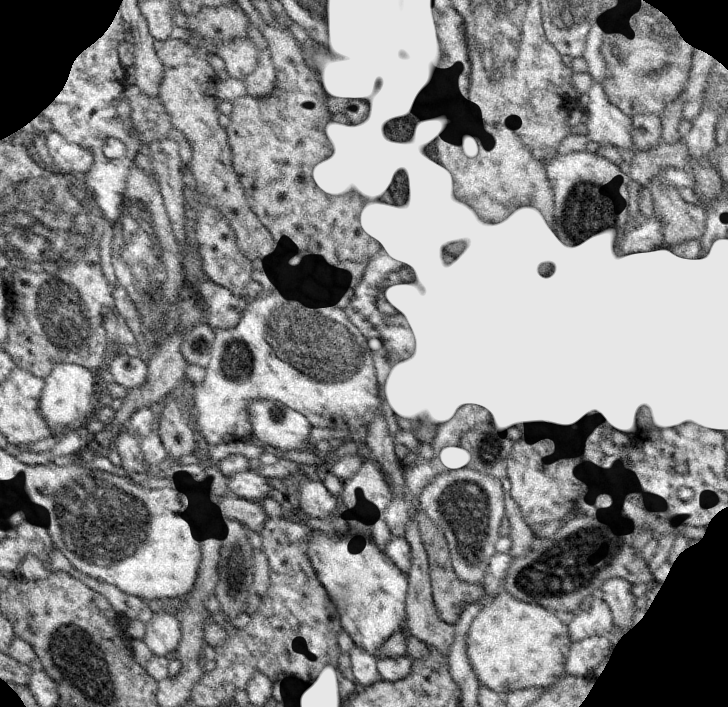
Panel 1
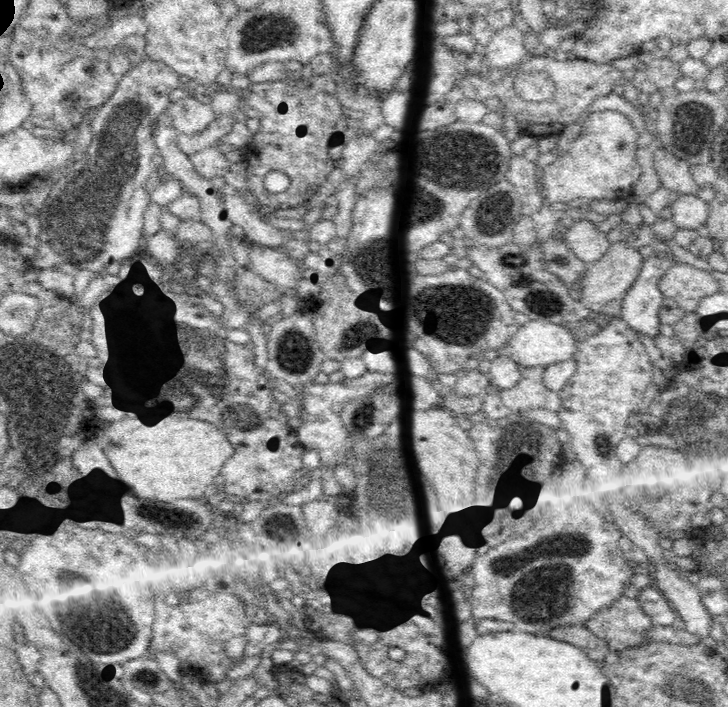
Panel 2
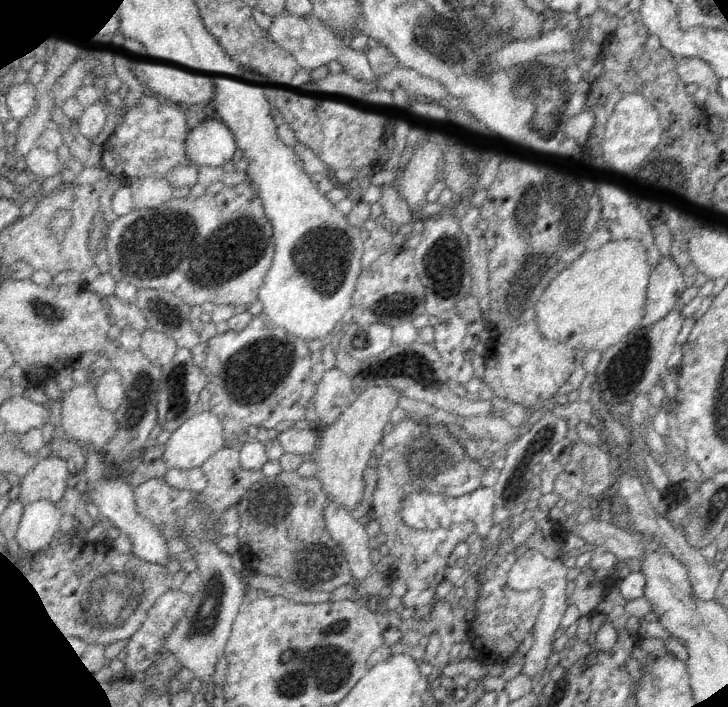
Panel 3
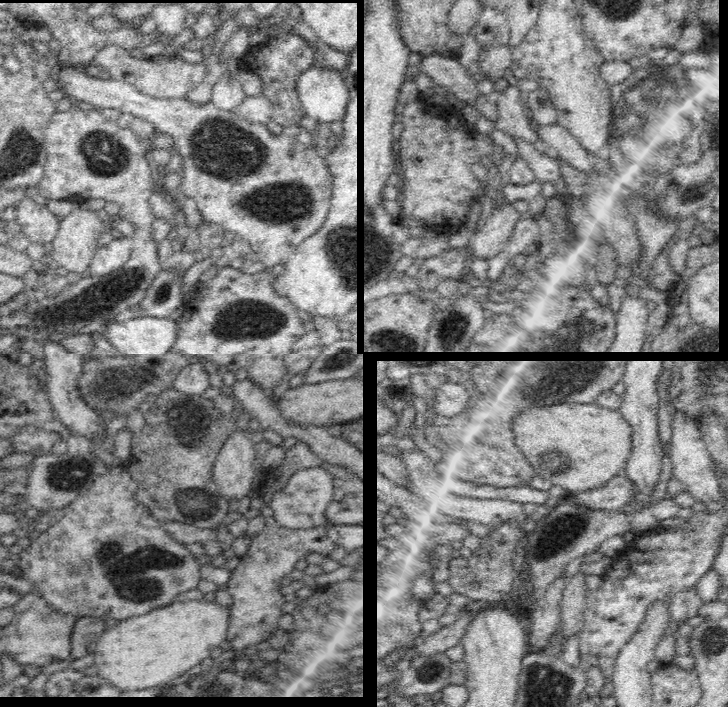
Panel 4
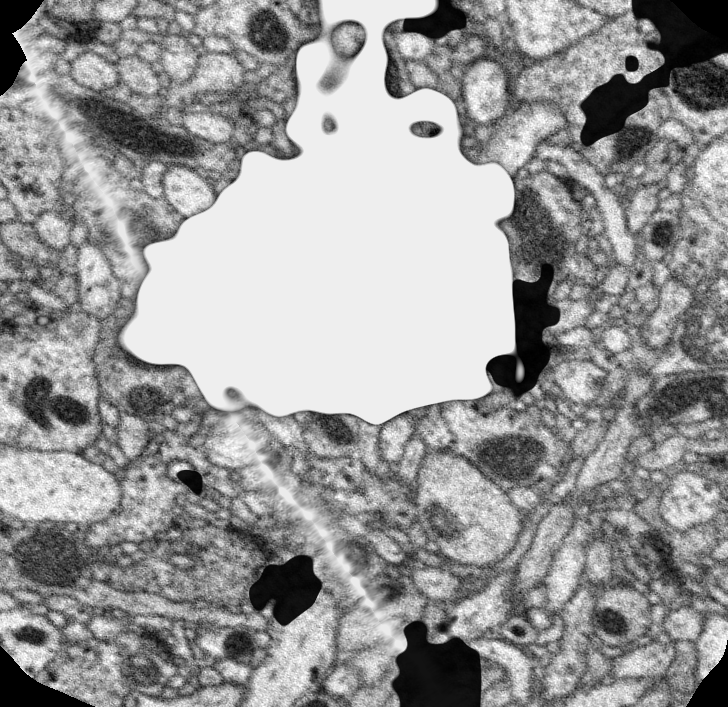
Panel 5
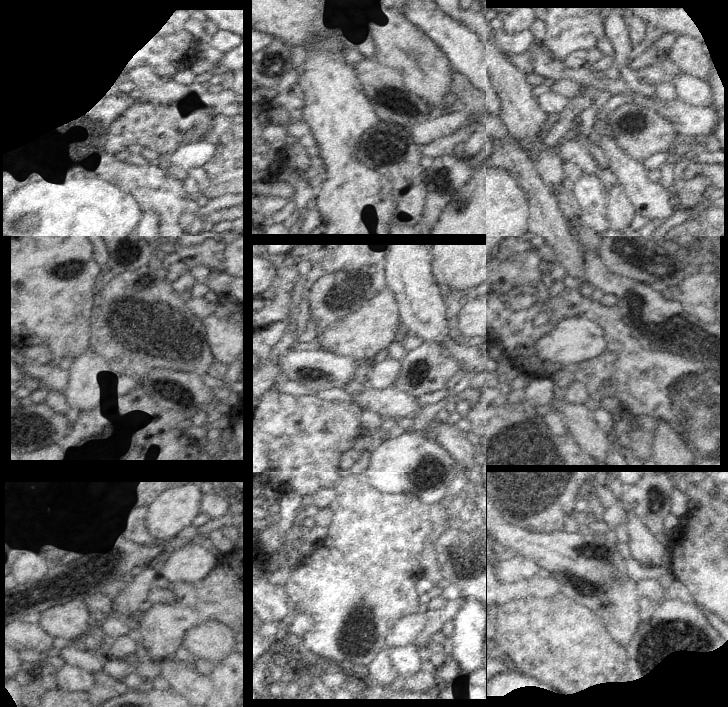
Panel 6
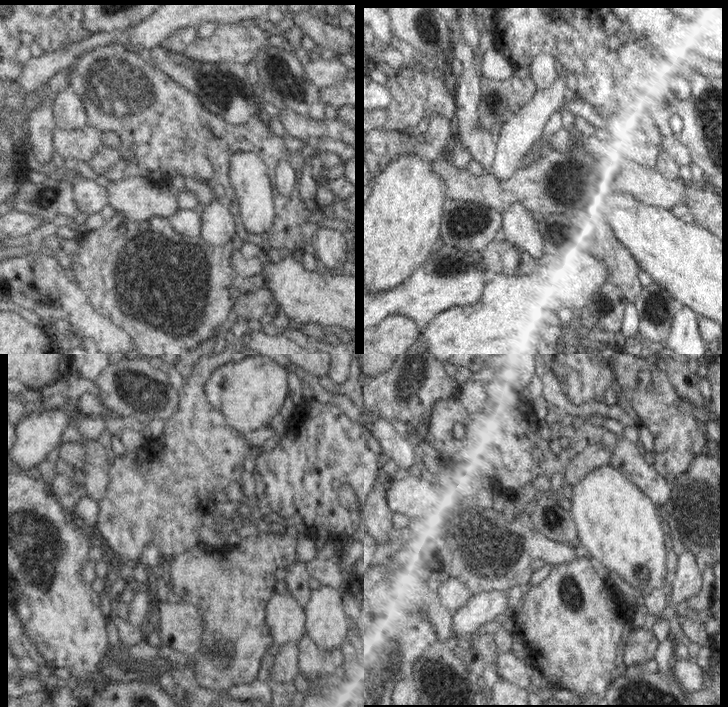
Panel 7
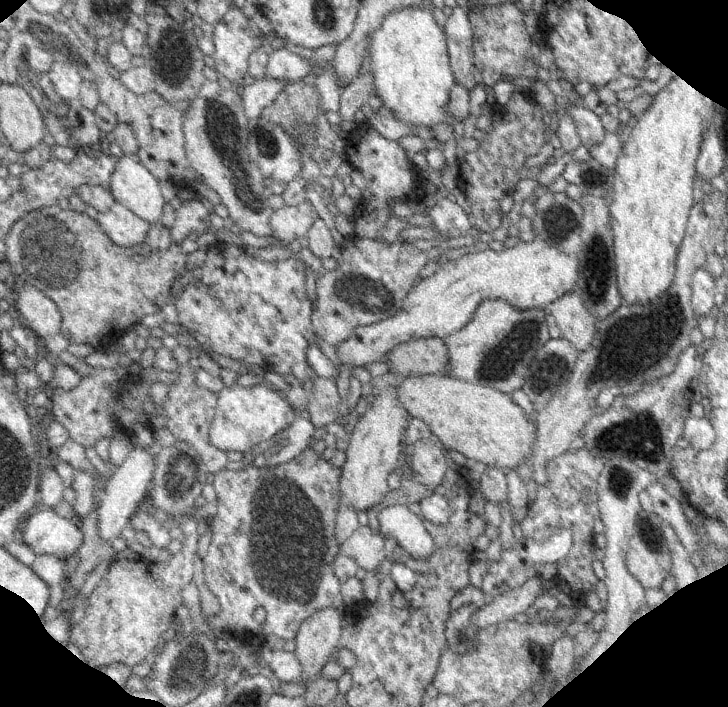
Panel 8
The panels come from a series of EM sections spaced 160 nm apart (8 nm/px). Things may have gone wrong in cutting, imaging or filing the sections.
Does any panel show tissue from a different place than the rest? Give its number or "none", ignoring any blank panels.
1

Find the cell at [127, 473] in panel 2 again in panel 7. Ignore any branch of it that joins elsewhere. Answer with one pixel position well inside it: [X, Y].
[400, 221]

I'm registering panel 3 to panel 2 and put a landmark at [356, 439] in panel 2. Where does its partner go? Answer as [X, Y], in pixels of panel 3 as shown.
[447, 395]

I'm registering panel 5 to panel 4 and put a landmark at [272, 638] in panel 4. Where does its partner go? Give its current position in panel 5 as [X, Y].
[135, 551]

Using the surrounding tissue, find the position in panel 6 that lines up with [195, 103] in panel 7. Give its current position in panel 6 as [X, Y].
[659, 356]

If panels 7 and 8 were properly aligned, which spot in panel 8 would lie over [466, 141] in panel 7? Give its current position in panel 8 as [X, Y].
[605, 434]

